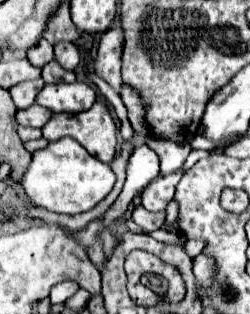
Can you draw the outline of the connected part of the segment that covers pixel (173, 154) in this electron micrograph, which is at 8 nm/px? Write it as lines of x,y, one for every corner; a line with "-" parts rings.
152,136
146,138
146,144
158,154
160,158
160,176
164,176
166,172
176,172
182,162
188,158
190,154
190,144
176,144
176,142
164,142
164,140
156,140

